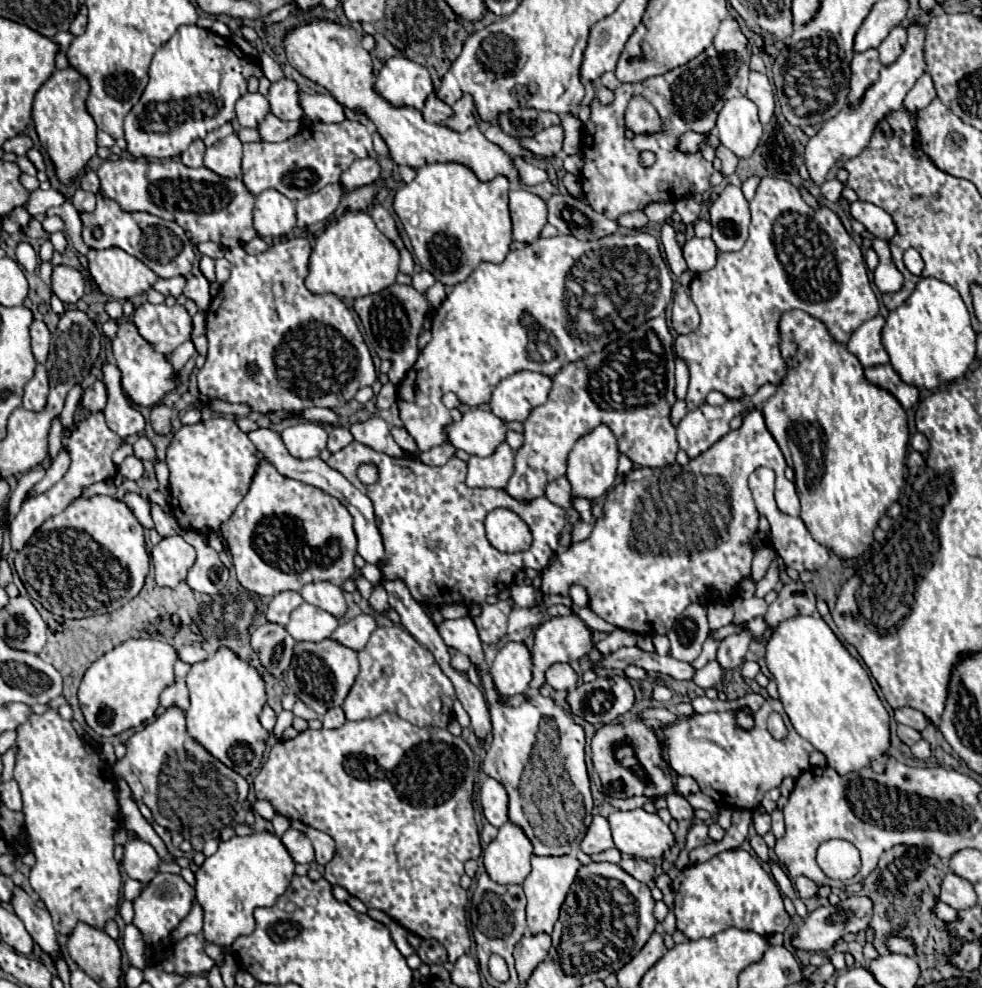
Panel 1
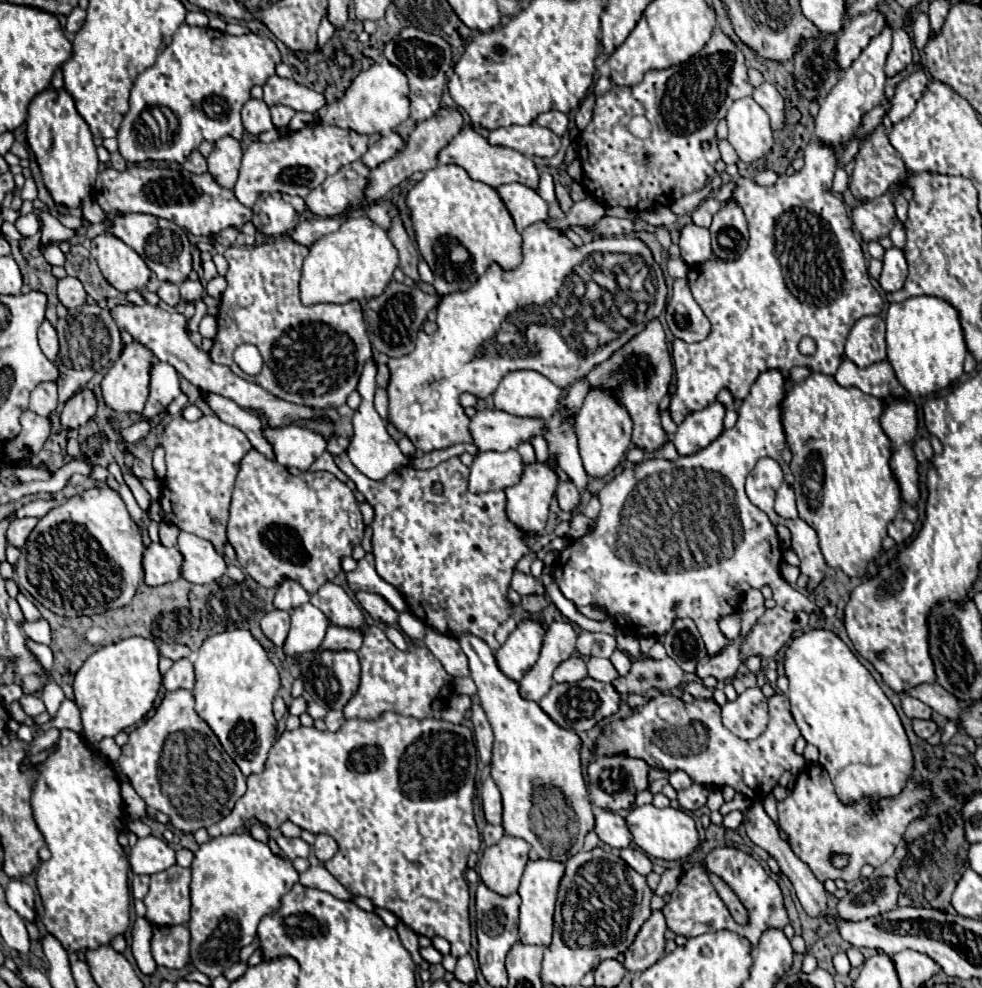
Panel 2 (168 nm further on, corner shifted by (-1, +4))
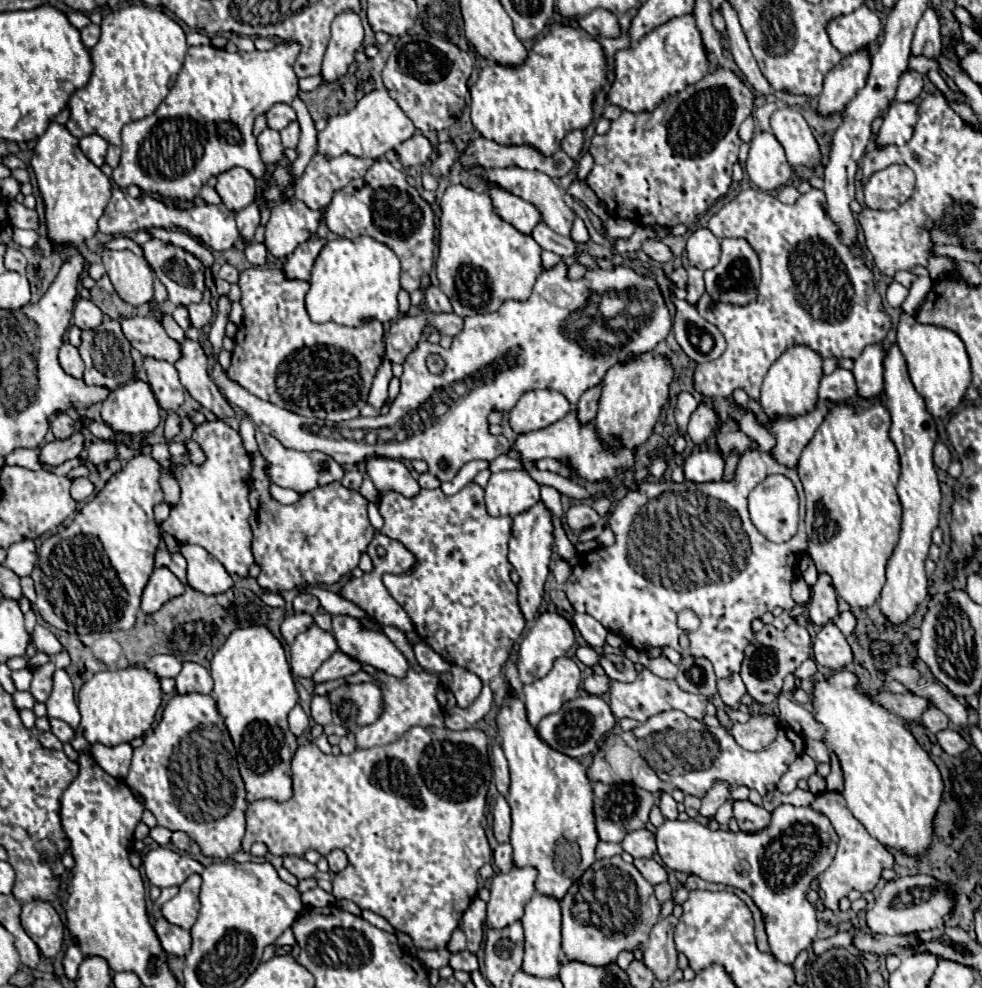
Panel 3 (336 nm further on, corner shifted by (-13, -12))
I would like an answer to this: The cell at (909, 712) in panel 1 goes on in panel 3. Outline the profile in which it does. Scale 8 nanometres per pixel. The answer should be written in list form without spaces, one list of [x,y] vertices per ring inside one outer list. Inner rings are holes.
[[[926,710],[920,720],[922,720],[922,724],[924,724],[930,732],[934,732],[934,734],[948,728],[948,716],[946,716],[942,710]]]

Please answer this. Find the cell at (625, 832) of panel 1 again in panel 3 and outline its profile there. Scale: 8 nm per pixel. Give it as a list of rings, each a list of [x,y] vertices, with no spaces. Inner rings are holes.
[[[780,804],[772,812],[770,828],[766,828],[758,834],[744,834],[744,832],[734,834],[734,832],[722,832],[722,830],[712,832],[710,828],[706,828],[694,820],[688,820],[688,822],[664,820],[664,824],[658,826],[658,842],[656,844],[658,844],[658,856],[666,868],[672,868],[672,870],[678,870],[684,874],[696,874],[704,880],[722,882],[722,884],[730,884],[730,886],[744,890],[764,914],[770,952],[774,954],[774,958],[778,962],[792,966],[798,952],[804,948],[810,948],[810,944],[814,942],[816,926],[818,926],[816,910],[804,898],[804,894],[810,888],[810,880],[814,880],[816,874],[820,874],[828,868],[830,860],[834,858],[836,844],[838,844],[838,836],[826,816],[814,812],[808,806],[796,808],[792,804]]]

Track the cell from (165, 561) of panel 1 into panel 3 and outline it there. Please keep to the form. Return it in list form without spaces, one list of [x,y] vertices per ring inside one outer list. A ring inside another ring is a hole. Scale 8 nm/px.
[[[154,568],[148,586],[144,588],[142,594],[142,606],[140,610],[144,614],[152,614],[156,610],[162,608],[162,604],[166,604],[168,600],[180,596],[186,590],[186,586],[168,570],[168,568]]]

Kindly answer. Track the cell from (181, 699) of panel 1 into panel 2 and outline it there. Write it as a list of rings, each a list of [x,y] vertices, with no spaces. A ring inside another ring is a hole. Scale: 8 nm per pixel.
[[[188,658],[176,660],[172,664],[172,668],[164,674],[164,686],[166,686],[166,690],[178,690],[178,688],[192,690],[194,688],[194,668],[192,668],[192,662]]]

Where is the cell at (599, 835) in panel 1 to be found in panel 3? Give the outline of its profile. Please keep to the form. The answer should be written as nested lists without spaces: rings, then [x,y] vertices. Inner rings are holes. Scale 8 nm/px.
[[[646,828],[630,832],[630,834],[622,840],[620,846],[622,846],[622,850],[628,852],[632,858],[652,858],[654,852],[656,852],[654,834],[648,832]]]

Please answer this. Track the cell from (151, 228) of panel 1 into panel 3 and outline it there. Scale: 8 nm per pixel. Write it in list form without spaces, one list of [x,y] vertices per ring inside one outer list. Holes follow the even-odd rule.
[[[150,238],[146,244],[142,244],[142,252],[144,252],[146,262],[154,270],[156,278],[166,286],[168,300],[174,306],[188,306],[192,302],[200,302],[202,300],[202,292],[204,292],[204,266],[202,266],[202,262],[194,254],[190,254],[184,248],[178,248],[174,244],[162,242],[158,238]]]

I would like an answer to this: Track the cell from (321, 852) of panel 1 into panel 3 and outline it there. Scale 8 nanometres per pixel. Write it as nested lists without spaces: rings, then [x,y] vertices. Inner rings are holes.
[[[332,850],[328,856],[326,856],[328,864],[330,864],[330,872],[342,872],[346,866],[348,866],[348,858],[342,850]]]

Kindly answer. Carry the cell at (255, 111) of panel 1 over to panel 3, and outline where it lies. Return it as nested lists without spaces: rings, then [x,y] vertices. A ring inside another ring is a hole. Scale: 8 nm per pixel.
[[[266,128],[258,136],[258,150],[266,164],[276,164],[284,158],[284,148],[280,144],[280,134],[272,128]]]

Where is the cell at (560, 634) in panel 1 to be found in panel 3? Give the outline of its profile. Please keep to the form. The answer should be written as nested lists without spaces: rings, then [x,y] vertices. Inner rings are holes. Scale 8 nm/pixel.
[[[568,656],[558,658],[544,678],[522,688],[528,722],[536,726],[544,716],[558,712],[564,702],[574,700],[578,696],[580,682],[582,674],[578,664]]]

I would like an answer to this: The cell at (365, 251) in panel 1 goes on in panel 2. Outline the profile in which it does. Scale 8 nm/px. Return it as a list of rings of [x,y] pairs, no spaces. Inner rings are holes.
[[[350,216],[336,232],[322,236],[310,246],[300,280],[300,300],[304,306],[346,304],[350,300],[370,300],[384,292],[398,266],[398,250],[386,230],[366,216]]]

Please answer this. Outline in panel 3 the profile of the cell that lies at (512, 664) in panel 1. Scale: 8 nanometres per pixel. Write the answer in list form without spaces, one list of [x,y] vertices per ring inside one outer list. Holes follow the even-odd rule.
[[[558,612],[540,614],[536,624],[528,630],[528,634],[520,642],[520,650],[518,650],[518,678],[520,678],[520,682],[532,684],[534,680],[540,680],[542,676],[546,676],[550,672],[554,660],[564,656],[572,644],[574,644],[574,630],[562,614],[558,614]]]

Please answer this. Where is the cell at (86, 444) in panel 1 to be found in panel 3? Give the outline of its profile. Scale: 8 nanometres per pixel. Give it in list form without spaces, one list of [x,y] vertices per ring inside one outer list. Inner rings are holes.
[[[22,540],[8,548],[4,566],[14,570],[18,576],[28,576],[36,564],[36,544],[32,540]]]

